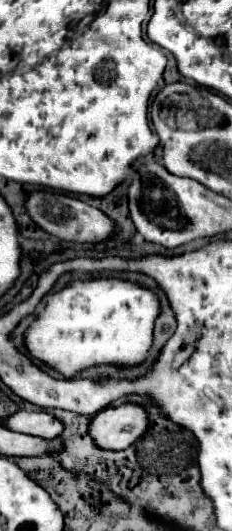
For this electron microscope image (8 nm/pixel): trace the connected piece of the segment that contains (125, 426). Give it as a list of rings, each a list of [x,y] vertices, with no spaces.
[[[123,403],[95,415],[91,437],[97,447],[121,451],[149,429],[149,413],[137,403]]]

